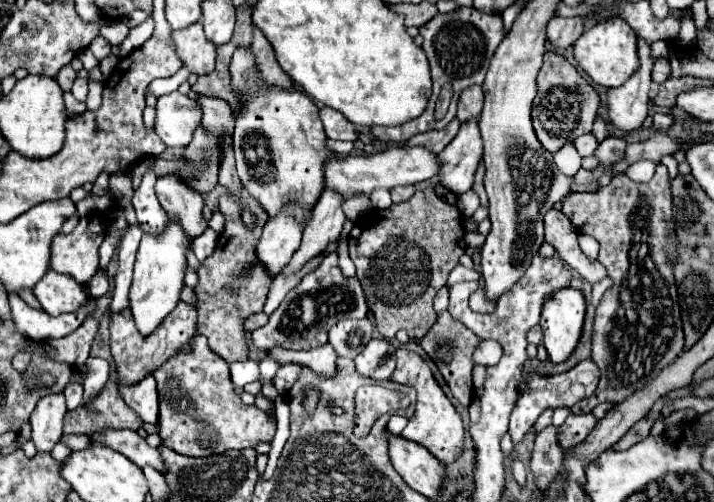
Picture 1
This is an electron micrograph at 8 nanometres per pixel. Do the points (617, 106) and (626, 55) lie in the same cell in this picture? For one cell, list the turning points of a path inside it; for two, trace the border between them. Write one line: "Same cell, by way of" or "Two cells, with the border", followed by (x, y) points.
Two cells, with the border (609, 88), (618, 88), (624, 85), (624, 83), (631, 77), (631, 74), (634, 73), (634, 71), (639, 67), (639, 59), (637, 54), (637, 36)

